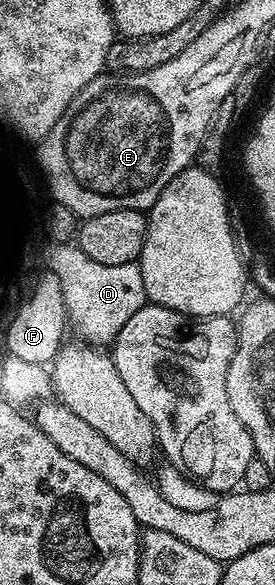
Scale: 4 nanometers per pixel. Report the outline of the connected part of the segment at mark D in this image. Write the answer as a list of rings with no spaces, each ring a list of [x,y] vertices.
[[[58,243],[48,248],[49,256],[45,263],[55,277],[59,277],[59,285],[63,285],[63,297],[67,305],[69,323],[78,331],[84,342],[94,345],[109,345],[117,338],[117,334],[139,309],[147,302],[143,273],[137,263],[127,265],[99,265],[99,261],[91,261],[80,246],[69,243]]]

